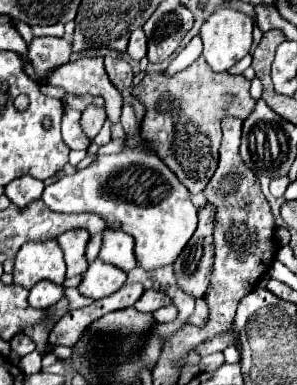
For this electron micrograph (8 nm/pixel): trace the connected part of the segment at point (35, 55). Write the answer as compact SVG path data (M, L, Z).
M33 38L29 46L29 60L39 78L45 78L55 66L67 64L69 56L71 42L65 38Z

